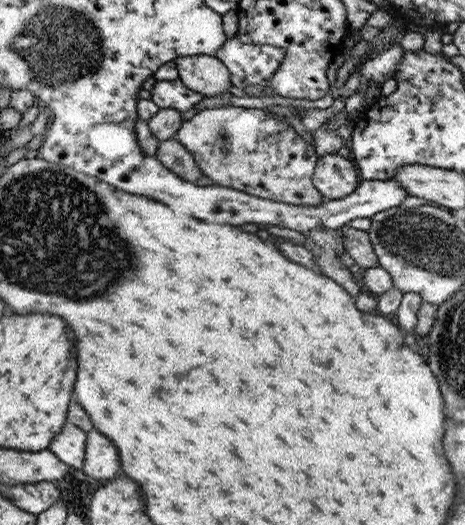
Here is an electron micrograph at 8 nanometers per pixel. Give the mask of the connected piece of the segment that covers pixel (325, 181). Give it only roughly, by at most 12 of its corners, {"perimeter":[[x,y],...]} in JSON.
{"perimeter":[[336,153],[319,157],[312,178],[326,200],[352,193],[355,162]]}

